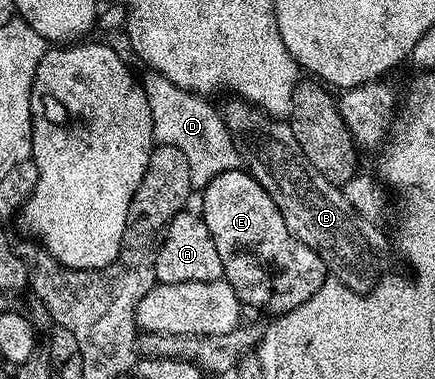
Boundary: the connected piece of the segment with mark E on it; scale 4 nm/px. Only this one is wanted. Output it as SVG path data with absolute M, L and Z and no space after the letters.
M237 169L220 173L201 192L200 197L200 214L208 225L208 233L212 233L216 253L220 253L222 274L247 308L259 307L262 311L271 311L271 316L277 317L286 311L303 307L308 297L312 297L312 293L316 293L320 285L324 285L328 277L324 261L315 251L308 249L304 241L292 237L288 225L284 225L280 209L276 209L276 201L268 197L268 193L251 177L249 171Z

